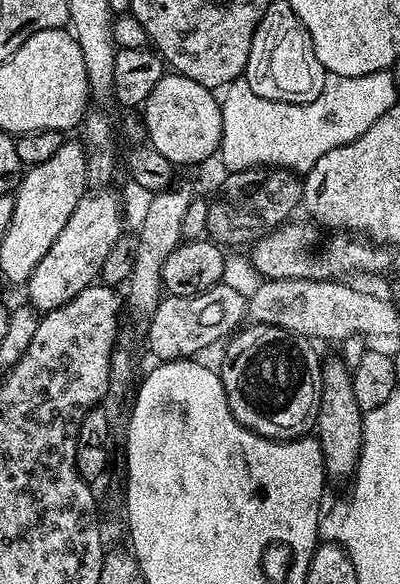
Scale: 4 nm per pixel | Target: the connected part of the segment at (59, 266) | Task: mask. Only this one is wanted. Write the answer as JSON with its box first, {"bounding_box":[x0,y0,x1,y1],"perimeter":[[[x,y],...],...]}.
{"bounding_box":[25,188,125,312],"perimeter":[[[108,188],[98,192],[88,192],[73,208],[73,216],[69,216],[69,224],[61,228],[61,236],[53,242],[53,248],[42,257],[37,268],[25,283],[25,291],[30,305],[40,312],[56,310],[73,296],[85,292],[85,288],[96,285],[101,264],[105,264],[105,256],[109,256],[113,244],[125,232],[123,226],[123,206],[114,194],[114,189]]]}

